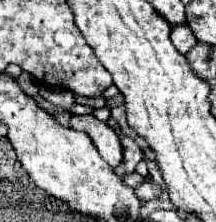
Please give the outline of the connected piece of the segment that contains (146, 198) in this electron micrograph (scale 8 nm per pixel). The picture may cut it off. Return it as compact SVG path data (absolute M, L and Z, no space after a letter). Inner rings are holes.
M144 180L134 192L136 192L136 196L138 196L142 202L150 202L150 200L156 200L156 198L160 196L162 188L160 188L156 182L152 182L152 180Z

